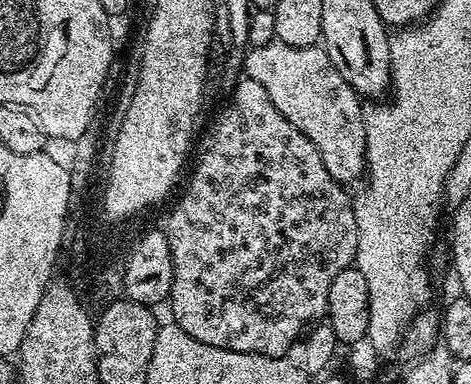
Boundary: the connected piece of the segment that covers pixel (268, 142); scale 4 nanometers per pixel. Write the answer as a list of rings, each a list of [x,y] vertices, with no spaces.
[[[242,78],[228,93],[225,109],[217,116],[213,129],[209,132],[209,145],[205,153],[197,160],[193,168],[193,177],[185,188],[185,193],[177,200],[177,205],[169,212],[163,231],[173,259],[173,281],[167,301],[167,308],[173,311],[172,323],[178,324],[183,331],[191,334],[199,342],[207,346],[215,346],[223,350],[250,352],[260,356],[284,357],[289,347],[312,325],[320,321],[327,312],[327,294],[331,290],[331,282],[342,270],[354,267],[359,246],[359,234],[355,222],[353,200],[346,189],[331,174],[327,174],[327,166],[323,166],[323,158],[319,150],[298,128],[291,126],[279,110],[275,110],[275,102],[267,94],[267,90],[259,82]]]

